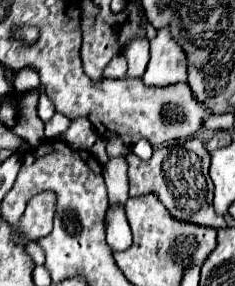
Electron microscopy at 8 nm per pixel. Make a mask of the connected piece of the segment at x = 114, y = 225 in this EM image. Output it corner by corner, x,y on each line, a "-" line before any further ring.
110,205
104,217
106,225
106,243
112,251
126,251
132,245
132,231
126,219
124,205

